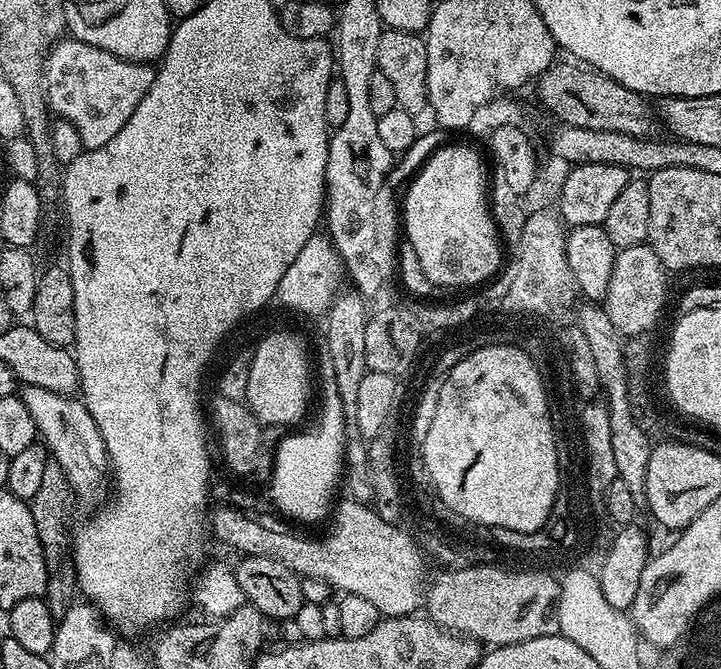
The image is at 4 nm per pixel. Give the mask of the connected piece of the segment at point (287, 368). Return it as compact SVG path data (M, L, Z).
M276 332L268 336L250 356L250 382L248 383L248 409L256 415L256 421L265 426L296 424L308 408L308 356L304 353L304 344L296 336L287 336Z

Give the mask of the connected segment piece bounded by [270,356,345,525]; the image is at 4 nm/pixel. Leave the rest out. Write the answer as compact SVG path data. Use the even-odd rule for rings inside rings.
M328 357L321 359L320 392L324 395L324 409L316 425L301 436L288 436L276 445L276 466L272 469L272 500L281 517L300 524L316 524L329 519L333 507L332 491L336 479L341 479L344 459L344 411L342 398L338 398L338 382L334 382L334 366ZM292 519L292 520L291 520ZM300 523L300 524L299 524Z

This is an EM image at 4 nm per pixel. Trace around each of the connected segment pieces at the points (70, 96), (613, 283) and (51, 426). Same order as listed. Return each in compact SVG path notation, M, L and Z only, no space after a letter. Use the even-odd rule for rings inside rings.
M64 38L53 45L44 65L44 91L48 97L48 107L61 120L69 120L78 130L85 149L101 148L126 126L130 114L138 110L138 102L146 98L146 90L156 77L156 68L151 63L138 60L123 60L98 46L90 46L75 38Z
M645 242L617 251L614 270L610 270L610 286L604 295L602 307L610 322L614 322L620 331L621 337L640 336L655 326L664 308L664 275L666 269L651 244Z
M42 386L25 387L22 398L26 402L26 410L30 410L30 418L34 418L39 439L47 448L49 457L62 466L69 485L85 484L88 488L104 488L108 484L109 487L108 451L83 399L63 396L54 390L42 390Z

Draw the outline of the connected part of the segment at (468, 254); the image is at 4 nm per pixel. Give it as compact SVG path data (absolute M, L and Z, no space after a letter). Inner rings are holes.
M445 143L412 176L406 190L404 208L402 204L402 232L408 235L405 236L407 244L414 246L414 254L418 254L418 262L422 262L422 270L426 270L426 278L440 290L491 281L498 272L502 237L490 211L490 180L487 175L484 177L484 164L479 154L464 144Z

